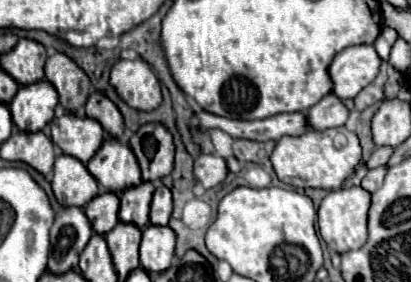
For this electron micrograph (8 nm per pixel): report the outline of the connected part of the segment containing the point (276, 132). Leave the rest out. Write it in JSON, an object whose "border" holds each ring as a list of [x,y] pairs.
{"border":[[[196,113],[196,119],[202,129],[222,129],[232,137],[252,139],[252,141],[278,141],[284,135],[302,135],[310,129],[308,117],[304,113],[278,113],[274,117],[266,117],[260,121],[242,121],[242,119],[226,119],[212,113]]]}

